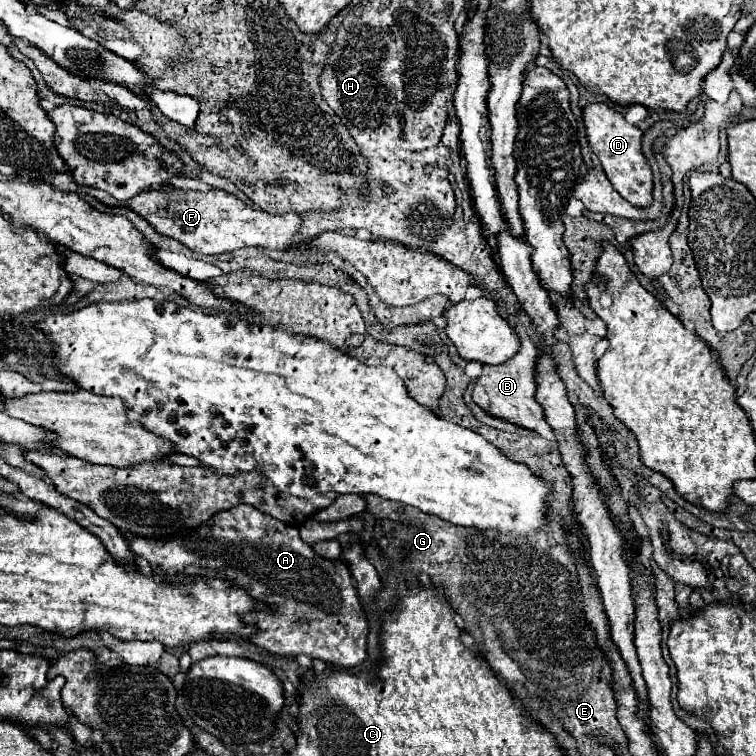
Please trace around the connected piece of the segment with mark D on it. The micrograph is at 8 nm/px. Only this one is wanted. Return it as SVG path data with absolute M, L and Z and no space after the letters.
M606 103L586 105L582 109L582 119L586 127L586 139L592 151L596 153L596 157L600 159L600 165L606 177L610 179L612 187L632 205L648 207L652 203L652 171L646 157L642 155L642 145L640 145L642 131L630 125L628 121L624 121L624 117L618 111L610 109Z

